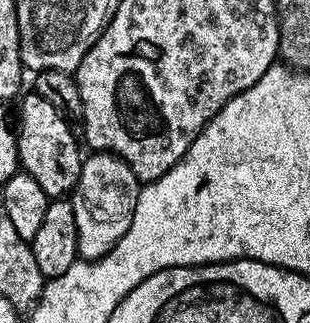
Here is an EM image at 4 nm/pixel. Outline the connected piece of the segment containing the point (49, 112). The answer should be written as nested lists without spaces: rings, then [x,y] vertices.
[[[27,92],[26,98],[21,98],[22,106],[18,109],[19,121],[16,121],[16,132],[18,134],[18,164],[52,199],[62,199],[74,192],[76,183],[80,179],[80,167],[82,166],[83,150],[78,150],[78,141],[75,130],[70,128],[70,124],[63,119],[60,111],[48,103],[39,93]]]

